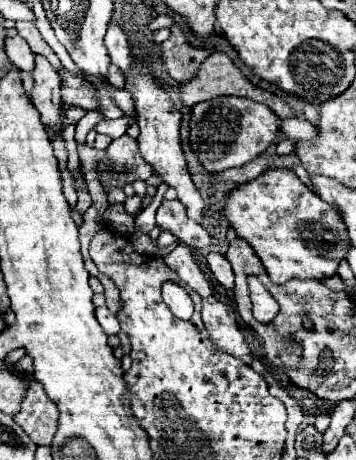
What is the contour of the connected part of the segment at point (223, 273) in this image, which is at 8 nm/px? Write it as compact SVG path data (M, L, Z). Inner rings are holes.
M209 253L207 255L207 265L215 277L215 281L219 285L223 285L225 289L233 289L235 287L235 275L231 269L231 263L225 259L225 255L221 253Z

